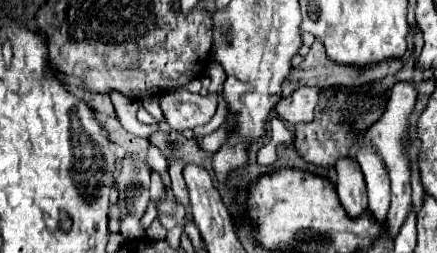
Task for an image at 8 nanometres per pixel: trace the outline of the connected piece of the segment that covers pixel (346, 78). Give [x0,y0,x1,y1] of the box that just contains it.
[282,23,420,97]

